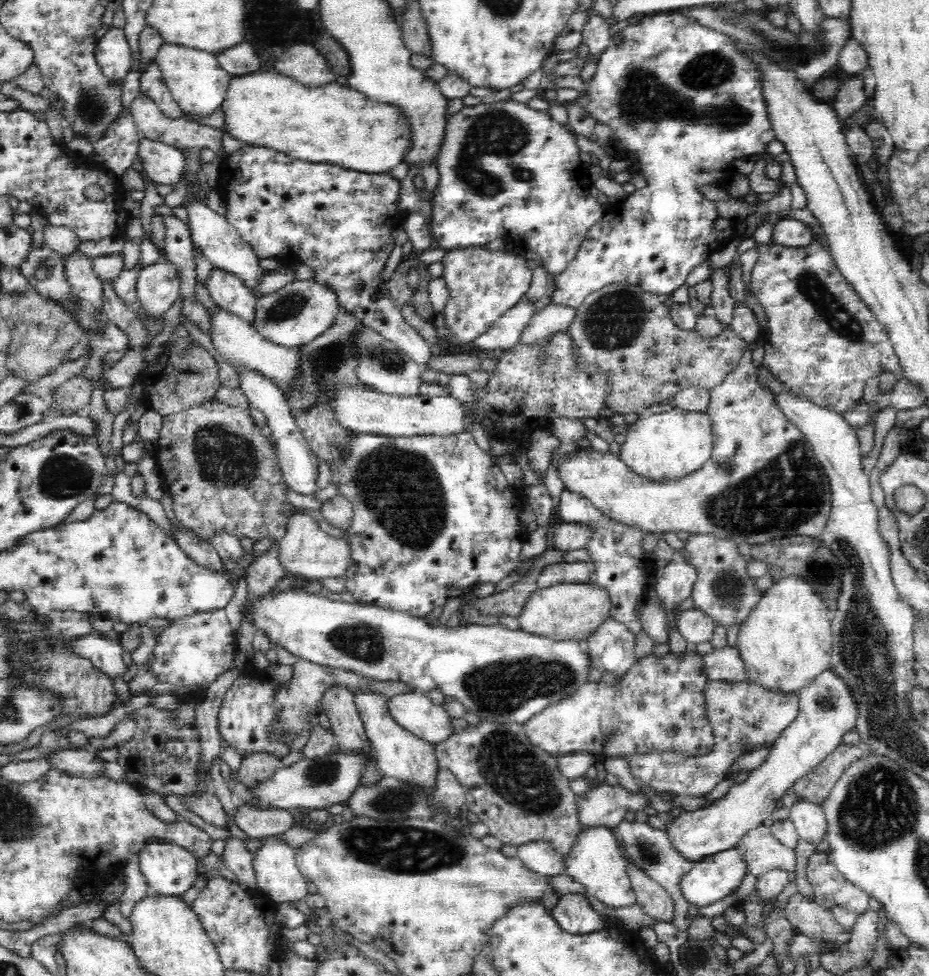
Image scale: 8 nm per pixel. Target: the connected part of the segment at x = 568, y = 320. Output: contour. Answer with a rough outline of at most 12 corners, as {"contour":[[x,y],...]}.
{"contour":[[550,303],[532,315],[519,340],[534,344],[570,328],[577,309]]}

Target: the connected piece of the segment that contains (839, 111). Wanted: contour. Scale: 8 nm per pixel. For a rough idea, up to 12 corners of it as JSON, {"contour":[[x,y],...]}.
{"contour":[[860,74],[840,84],[831,104],[843,121],[869,100]]}

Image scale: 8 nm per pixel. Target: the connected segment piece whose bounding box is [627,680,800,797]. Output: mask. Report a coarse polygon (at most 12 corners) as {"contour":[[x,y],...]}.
{"contour":[[704,684],[706,753],[632,752],[658,792],[706,796],[738,756],[772,744],[798,694]]}

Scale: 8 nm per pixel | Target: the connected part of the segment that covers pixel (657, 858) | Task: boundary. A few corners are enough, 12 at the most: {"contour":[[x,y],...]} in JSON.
{"contour":[[624,818],[614,829],[631,861],[669,892],[687,932],[680,876],[692,862],[664,831]]}

